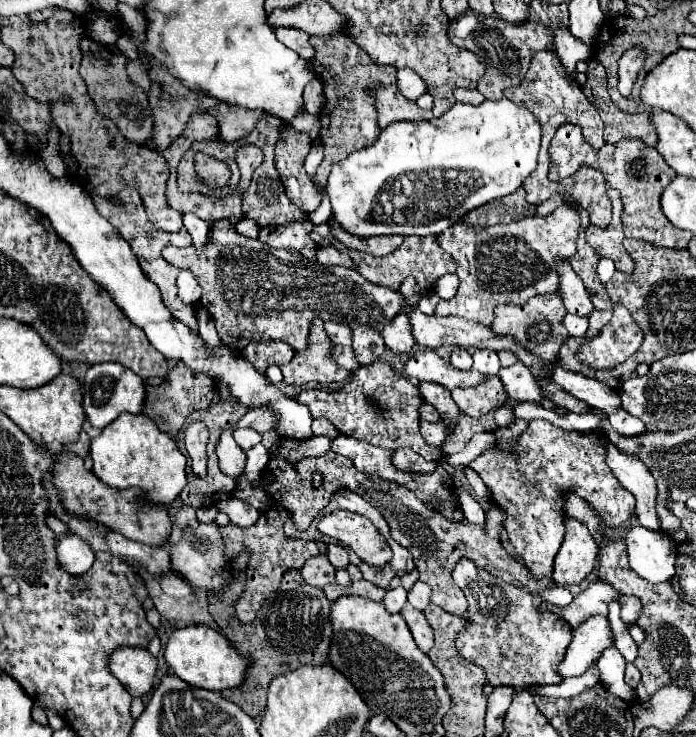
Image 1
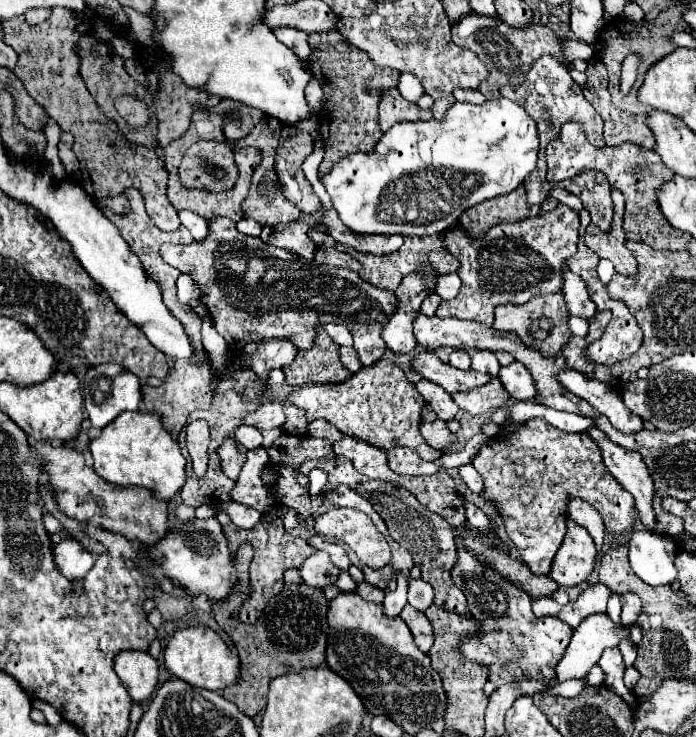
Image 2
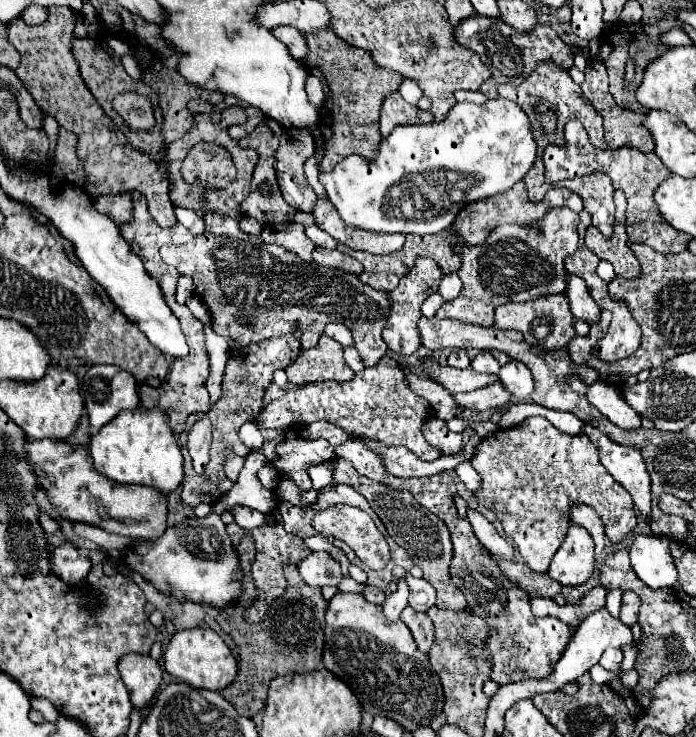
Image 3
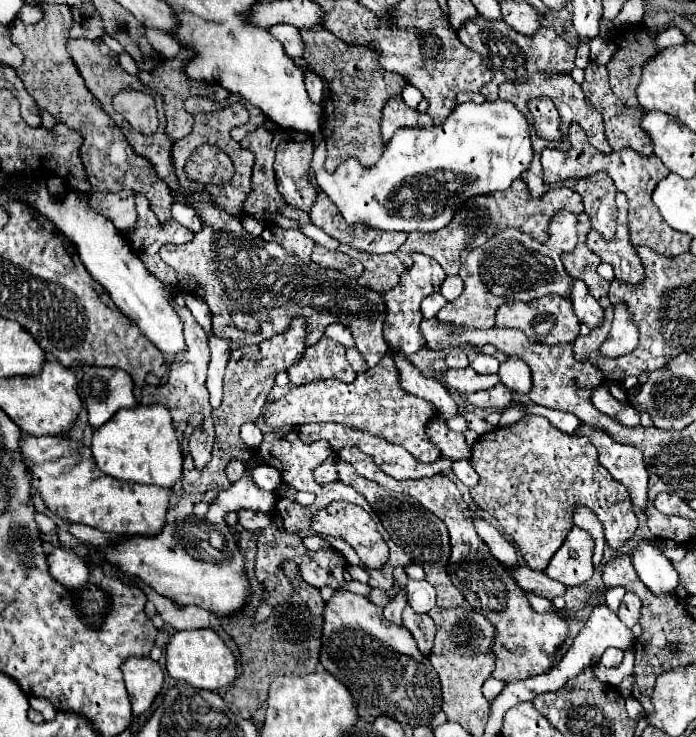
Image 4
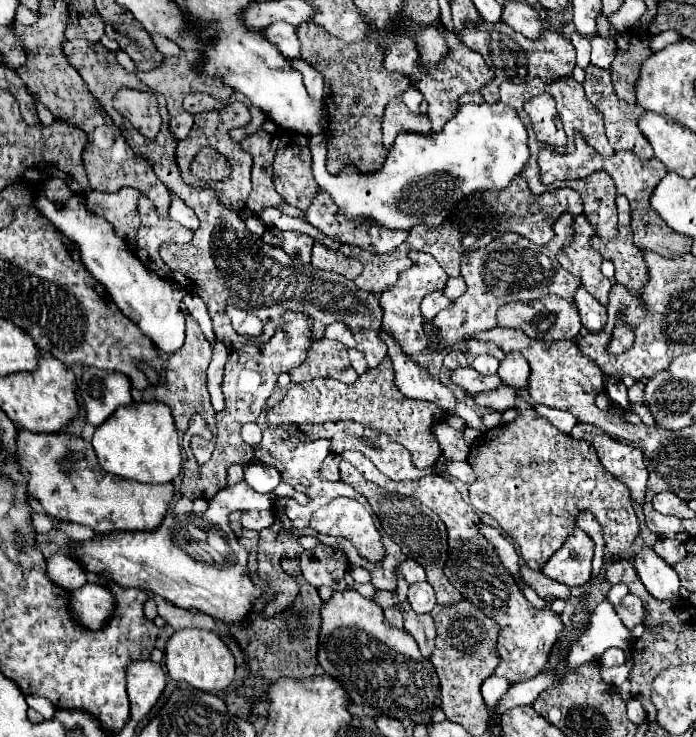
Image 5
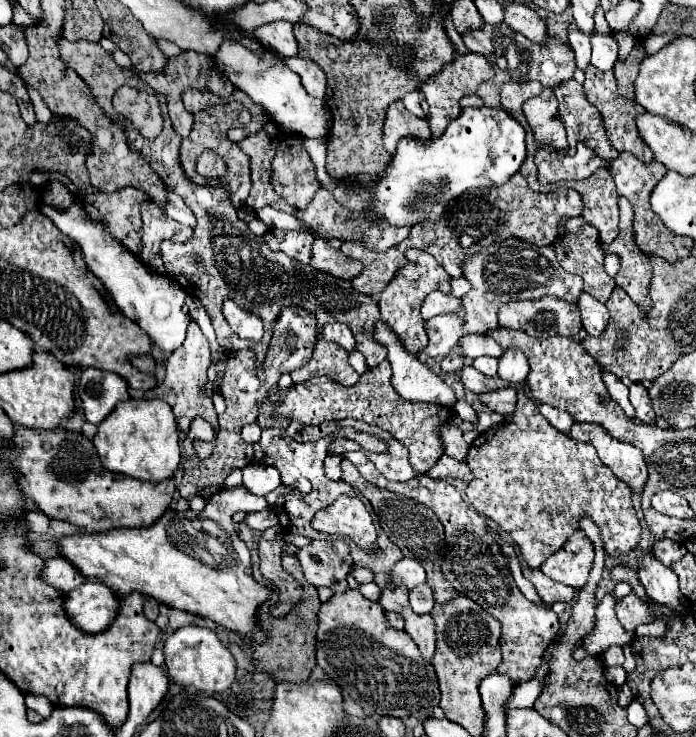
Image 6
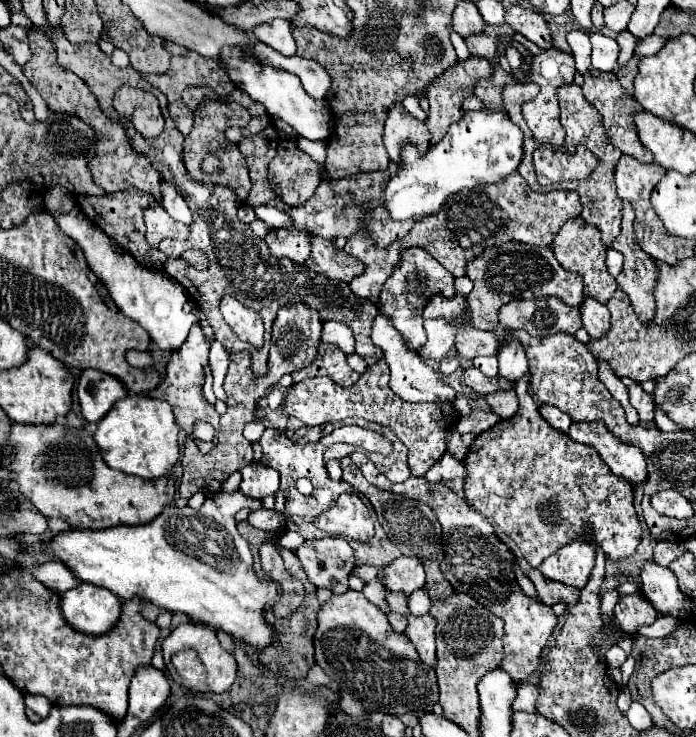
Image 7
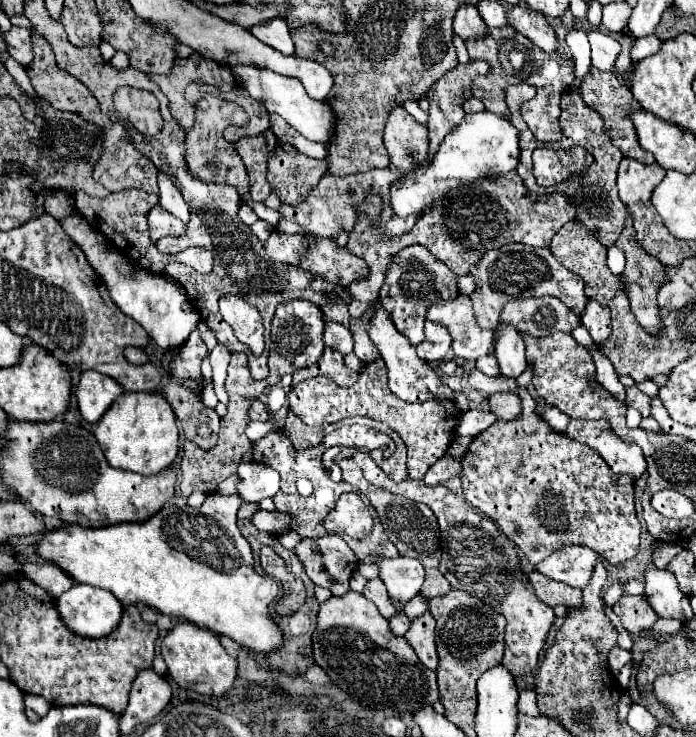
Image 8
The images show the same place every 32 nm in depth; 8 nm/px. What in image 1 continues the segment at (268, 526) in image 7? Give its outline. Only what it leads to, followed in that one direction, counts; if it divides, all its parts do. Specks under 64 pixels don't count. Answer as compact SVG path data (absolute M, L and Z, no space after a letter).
M228 498L228 500L220 500L218 502L218 510L228 514L230 522L240 526L240 528L248 528L252 524L256 524L256 520L260 518L260 512L252 506L246 506L242 500L238 498Z

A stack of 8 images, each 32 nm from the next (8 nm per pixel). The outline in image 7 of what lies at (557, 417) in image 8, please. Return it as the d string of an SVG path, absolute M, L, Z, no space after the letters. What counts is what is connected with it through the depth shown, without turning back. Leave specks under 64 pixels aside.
M542 406L540 412L542 412L542 418L546 418L546 422L548 422L552 428L556 428L558 432L568 432L568 428L570 428L570 424L572 424L572 418L570 418L566 412L560 412L560 410L554 408L554 406Z

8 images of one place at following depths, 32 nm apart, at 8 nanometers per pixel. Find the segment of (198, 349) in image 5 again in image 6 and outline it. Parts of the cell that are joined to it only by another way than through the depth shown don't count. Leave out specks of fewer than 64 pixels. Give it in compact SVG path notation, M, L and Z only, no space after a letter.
M196 322L190 324L188 328L188 336L184 340L184 344L172 352L172 356L166 362L166 376L164 376L164 386L156 386L152 390L148 390L144 394L144 398L160 398L164 402L168 402L172 406L172 412L176 416L176 424L182 432L190 430L190 422L200 416L206 418L212 426L218 424L218 414L214 412L214 406L210 402L210 398L204 392L204 384L206 384L206 370L210 366L210 348L208 348L208 340L204 338L200 326Z

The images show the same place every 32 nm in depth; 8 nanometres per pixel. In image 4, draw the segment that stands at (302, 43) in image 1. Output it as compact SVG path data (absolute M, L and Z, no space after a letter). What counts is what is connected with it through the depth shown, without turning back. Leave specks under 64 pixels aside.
M276 24L272 28L268 28L270 36L274 36L284 52L292 58L292 60L300 60L302 58L302 52L304 52L304 44L302 44L302 38L298 34L298 28L294 26L288 26L288 24Z

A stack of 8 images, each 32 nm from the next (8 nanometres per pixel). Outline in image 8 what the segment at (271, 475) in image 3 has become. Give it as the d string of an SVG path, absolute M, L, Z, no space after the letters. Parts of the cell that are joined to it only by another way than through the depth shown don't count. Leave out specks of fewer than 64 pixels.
M248 462L238 466L236 490L244 502L260 502L264 498L274 498L280 490L280 476L266 464Z

